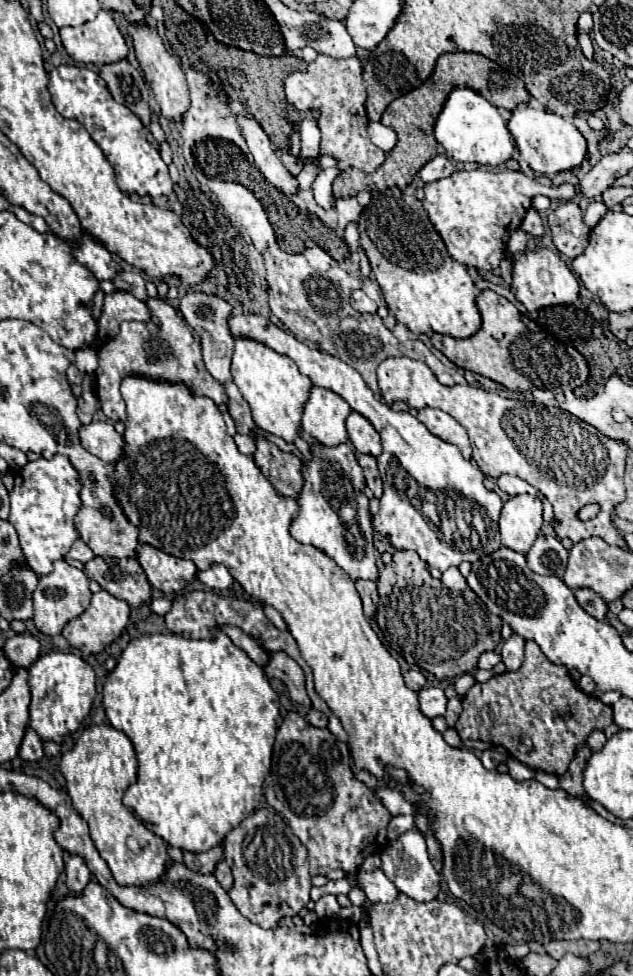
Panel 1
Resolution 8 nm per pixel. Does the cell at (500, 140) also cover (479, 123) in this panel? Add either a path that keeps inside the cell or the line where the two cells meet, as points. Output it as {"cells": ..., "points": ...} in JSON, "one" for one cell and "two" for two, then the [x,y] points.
{"cells":"one","points":[[493,129]]}

